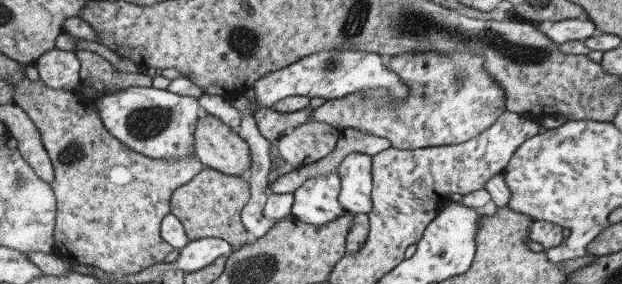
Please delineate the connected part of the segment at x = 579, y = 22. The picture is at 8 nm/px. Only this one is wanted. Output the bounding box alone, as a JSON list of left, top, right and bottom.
[544,16,598,45]

